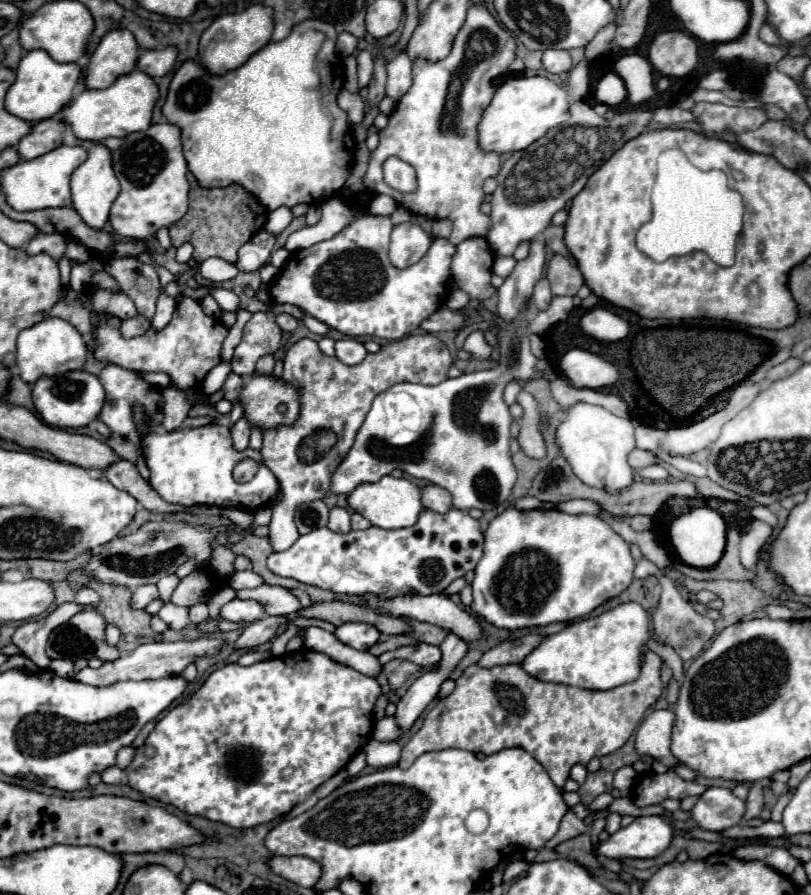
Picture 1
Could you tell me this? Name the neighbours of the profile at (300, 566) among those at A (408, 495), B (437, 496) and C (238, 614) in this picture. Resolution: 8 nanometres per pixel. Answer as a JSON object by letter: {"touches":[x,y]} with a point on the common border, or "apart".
{"A":{"touches":[400,527]},"B":{"touches":[438,511]},"C":"apart"}

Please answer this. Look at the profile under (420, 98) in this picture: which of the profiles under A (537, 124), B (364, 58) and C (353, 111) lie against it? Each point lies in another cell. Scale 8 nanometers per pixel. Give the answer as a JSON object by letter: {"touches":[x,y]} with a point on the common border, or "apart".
{"A":{"touches":[477,126]},"B":"apart","C":"apart"}

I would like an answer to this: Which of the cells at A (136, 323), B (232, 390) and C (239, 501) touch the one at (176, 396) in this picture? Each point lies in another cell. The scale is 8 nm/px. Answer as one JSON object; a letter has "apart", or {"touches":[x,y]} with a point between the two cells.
{"A":"apart","B":"apart","C":{"touches":[171,431]}}

